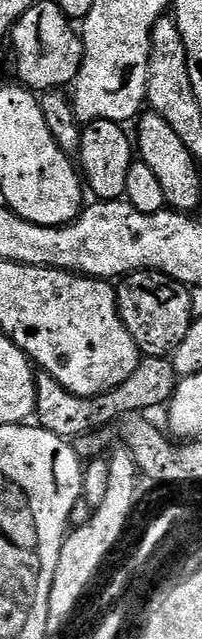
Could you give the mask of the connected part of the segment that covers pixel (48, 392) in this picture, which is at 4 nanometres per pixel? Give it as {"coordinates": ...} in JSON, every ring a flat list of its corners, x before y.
{"coordinates":[[144,356,129,380,105,394,81,398,65,390,51,374,41,371,35,378,37,389,35,417,38,426,46,431,57,433,66,439,76,439,91,431,102,430,127,414,143,413,161,405,166,406,178,392,178,380,176,367,172,365,170,358]]}

